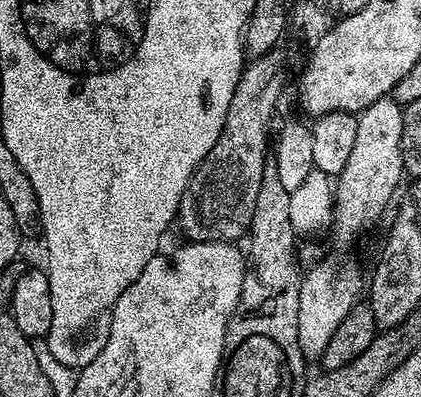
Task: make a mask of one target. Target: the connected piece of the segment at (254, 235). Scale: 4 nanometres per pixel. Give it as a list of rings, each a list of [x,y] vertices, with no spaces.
[[[267,163],[261,178],[261,190],[257,190],[257,206],[249,229],[251,249],[246,249],[245,252],[241,298],[227,326],[243,326],[245,322],[239,320],[243,318],[243,312],[249,314],[251,308],[255,308],[257,302],[265,302],[269,294],[299,294],[301,269],[299,270],[299,260],[295,257],[297,235],[289,220],[290,196],[291,193],[281,186],[275,163]]]

